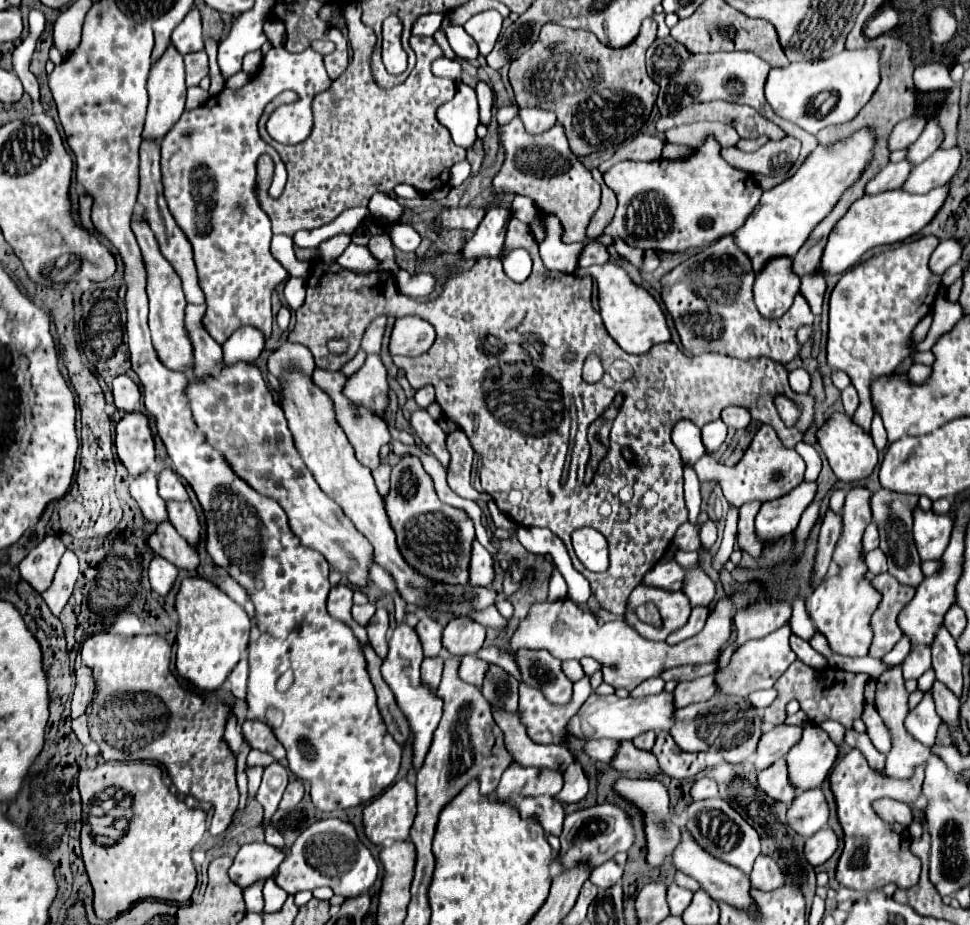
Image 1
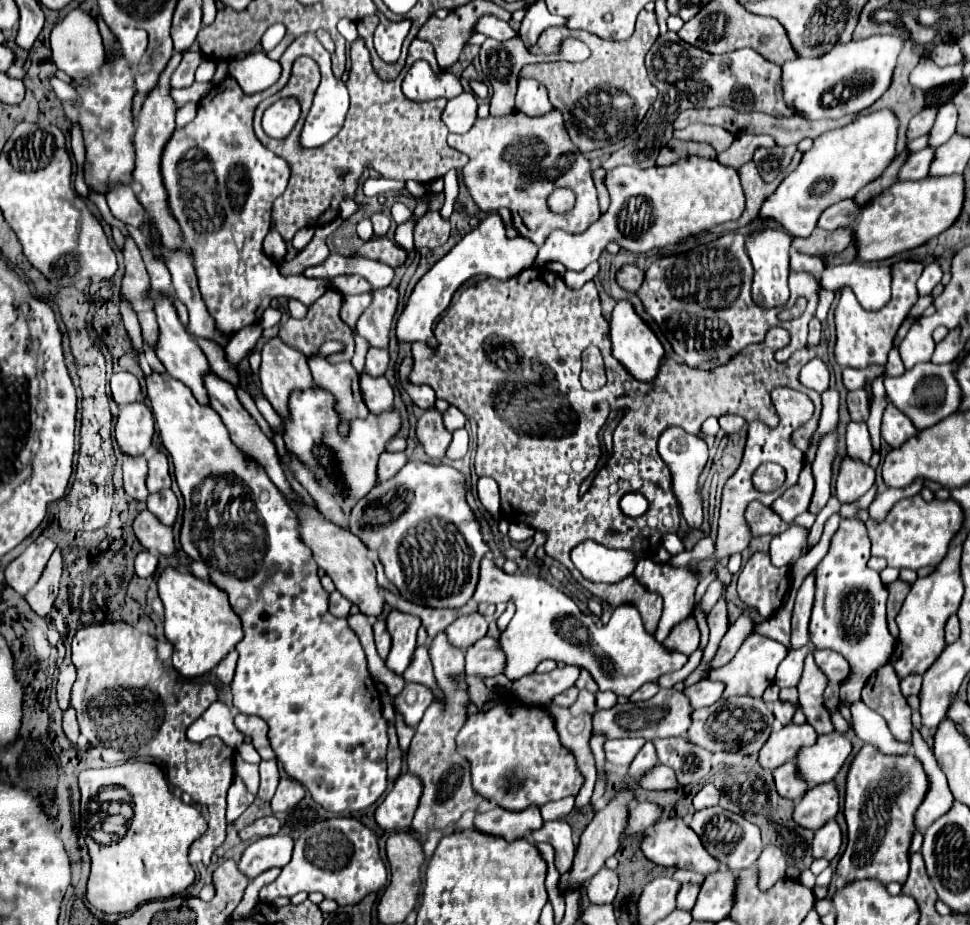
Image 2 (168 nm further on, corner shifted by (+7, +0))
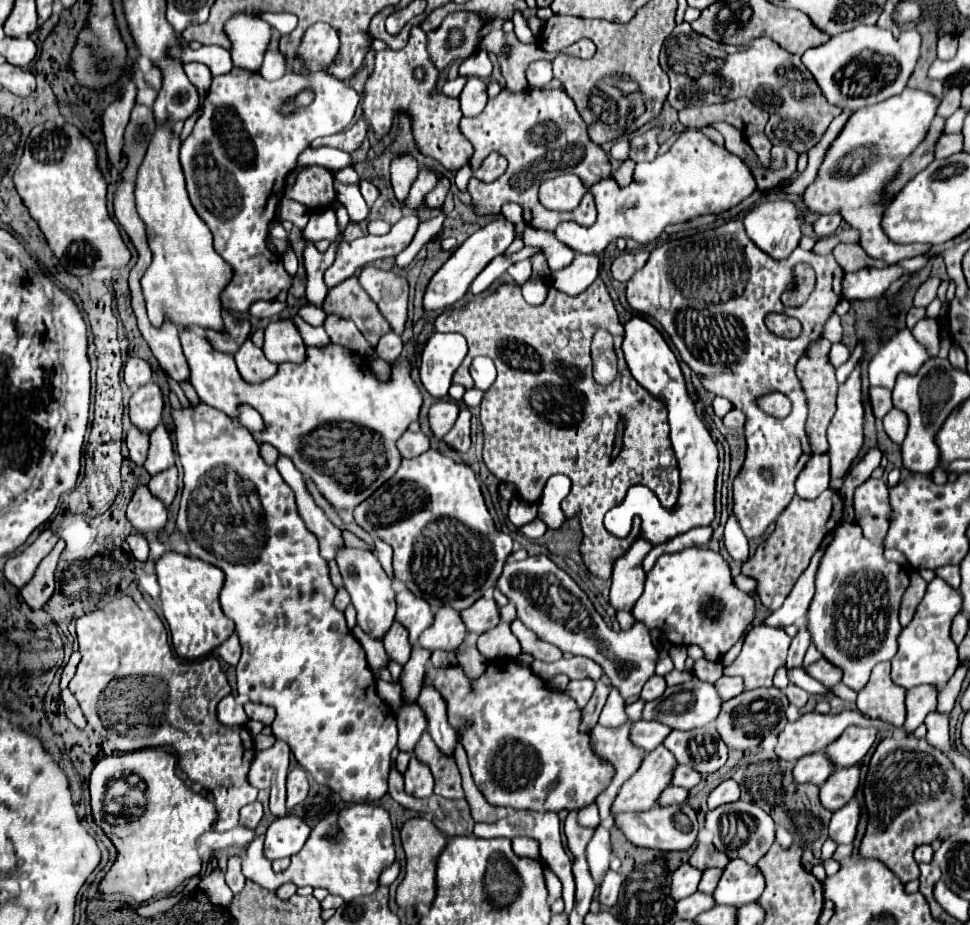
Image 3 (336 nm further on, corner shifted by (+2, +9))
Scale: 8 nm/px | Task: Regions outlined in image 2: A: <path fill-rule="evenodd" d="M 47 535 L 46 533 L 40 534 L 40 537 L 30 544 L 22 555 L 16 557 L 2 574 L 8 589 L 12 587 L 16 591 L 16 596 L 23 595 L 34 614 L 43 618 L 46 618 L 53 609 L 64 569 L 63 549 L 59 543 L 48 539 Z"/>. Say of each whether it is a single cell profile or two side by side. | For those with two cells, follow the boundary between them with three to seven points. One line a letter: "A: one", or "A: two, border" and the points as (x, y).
A: two, border (59, 546), (50, 555), (43, 566), (38, 580), (25, 595)

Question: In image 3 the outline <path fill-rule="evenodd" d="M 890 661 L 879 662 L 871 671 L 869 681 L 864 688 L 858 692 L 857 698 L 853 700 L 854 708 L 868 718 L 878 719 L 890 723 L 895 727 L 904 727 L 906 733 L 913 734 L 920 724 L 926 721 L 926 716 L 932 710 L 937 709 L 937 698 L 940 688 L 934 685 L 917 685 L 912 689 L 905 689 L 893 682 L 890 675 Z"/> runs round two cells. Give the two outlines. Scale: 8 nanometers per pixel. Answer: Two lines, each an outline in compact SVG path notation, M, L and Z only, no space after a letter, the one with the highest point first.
M890 661L879 662L871 671L869 681L853 700L854 708L868 718L904 727L906 689L893 682Z
M917 685L906 689L906 719L904 728L906 733L913 734L920 724L926 721L926 716L937 709L937 698L940 688L934 685Z

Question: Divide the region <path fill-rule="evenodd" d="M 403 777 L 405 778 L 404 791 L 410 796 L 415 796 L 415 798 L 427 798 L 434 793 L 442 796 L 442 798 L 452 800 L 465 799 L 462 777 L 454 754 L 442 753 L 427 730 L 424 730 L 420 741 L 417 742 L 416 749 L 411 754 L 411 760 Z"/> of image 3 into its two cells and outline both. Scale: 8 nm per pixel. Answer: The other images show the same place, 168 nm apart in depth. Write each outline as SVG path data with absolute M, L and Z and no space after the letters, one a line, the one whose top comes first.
M424 730L412 752L420 762L428 764L434 776L434 794L452 800L465 799L462 777L454 754L444 754Z
M411 754L411 760L407 771L403 774L404 791L415 798L427 798L434 793L434 776L428 764L420 762L415 755Z

